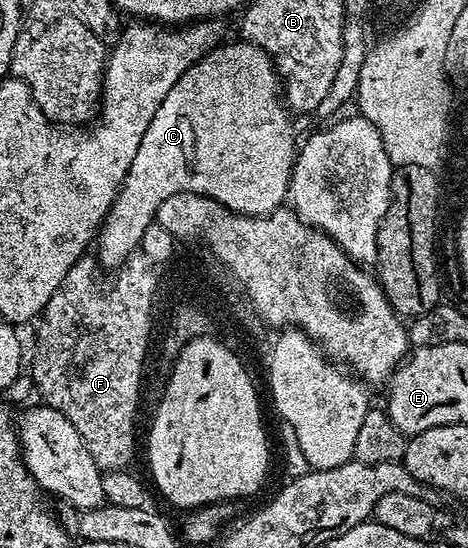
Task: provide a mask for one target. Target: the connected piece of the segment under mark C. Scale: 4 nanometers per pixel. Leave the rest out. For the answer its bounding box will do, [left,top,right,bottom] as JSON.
[98,40,298,268]

